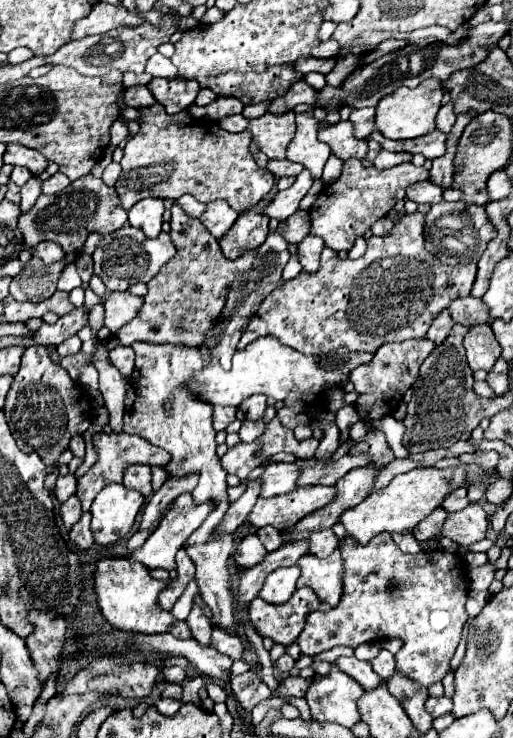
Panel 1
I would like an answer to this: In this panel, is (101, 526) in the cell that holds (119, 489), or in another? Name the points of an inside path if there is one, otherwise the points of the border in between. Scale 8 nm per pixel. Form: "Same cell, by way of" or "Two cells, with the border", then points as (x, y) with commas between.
Same cell, by way of (116, 508)

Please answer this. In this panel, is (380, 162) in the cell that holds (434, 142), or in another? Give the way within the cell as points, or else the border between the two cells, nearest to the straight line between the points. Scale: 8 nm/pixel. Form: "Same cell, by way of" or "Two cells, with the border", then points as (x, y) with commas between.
Two cells, with the border (381, 149), (389, 150), (390, 152), (395, 153), (400, 153), (404, 151), (413, 155)

